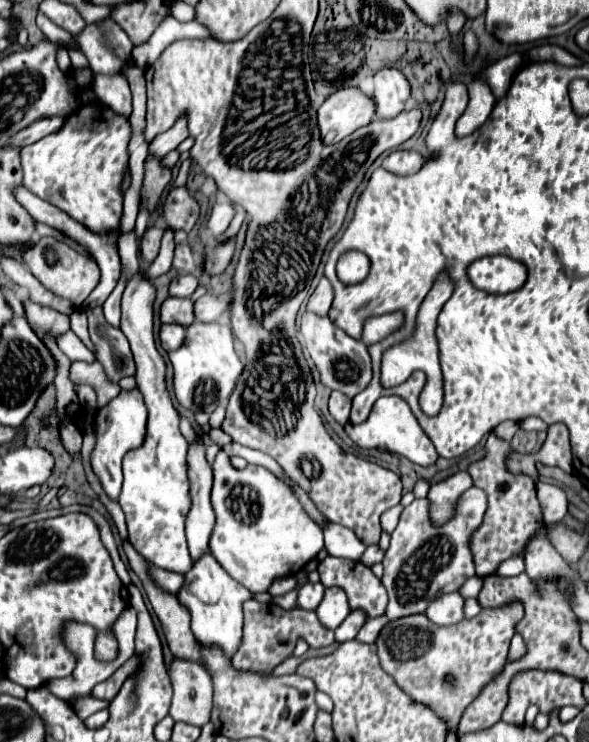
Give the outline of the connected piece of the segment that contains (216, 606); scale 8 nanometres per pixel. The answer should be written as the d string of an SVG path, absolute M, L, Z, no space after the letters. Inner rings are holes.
M204 555L186 573L186 581L178 591L178 597L192 613L192 633L196 641L204 647L216 645L228 659L232 659L242 641L242 603L250 599L252 593L236 583L212 555Z

